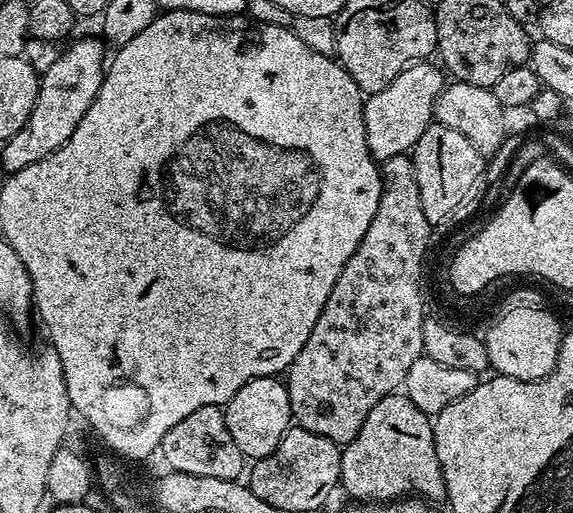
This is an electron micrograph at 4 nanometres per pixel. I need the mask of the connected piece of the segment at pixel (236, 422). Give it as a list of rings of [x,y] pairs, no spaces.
[[[271,375],[252,379],[242,385],[242,389],[238,389],[238,393],[234,393],[234,397],[223,404],[223,409],[226,429],[230,429],[230,437],[234,437],[238,449],[242,449],[244,458],[248,461],[274,453],[274,449],[278,449],[278,441],[282,441],[282,437],[294,423],[288,388],[279,378]]]

